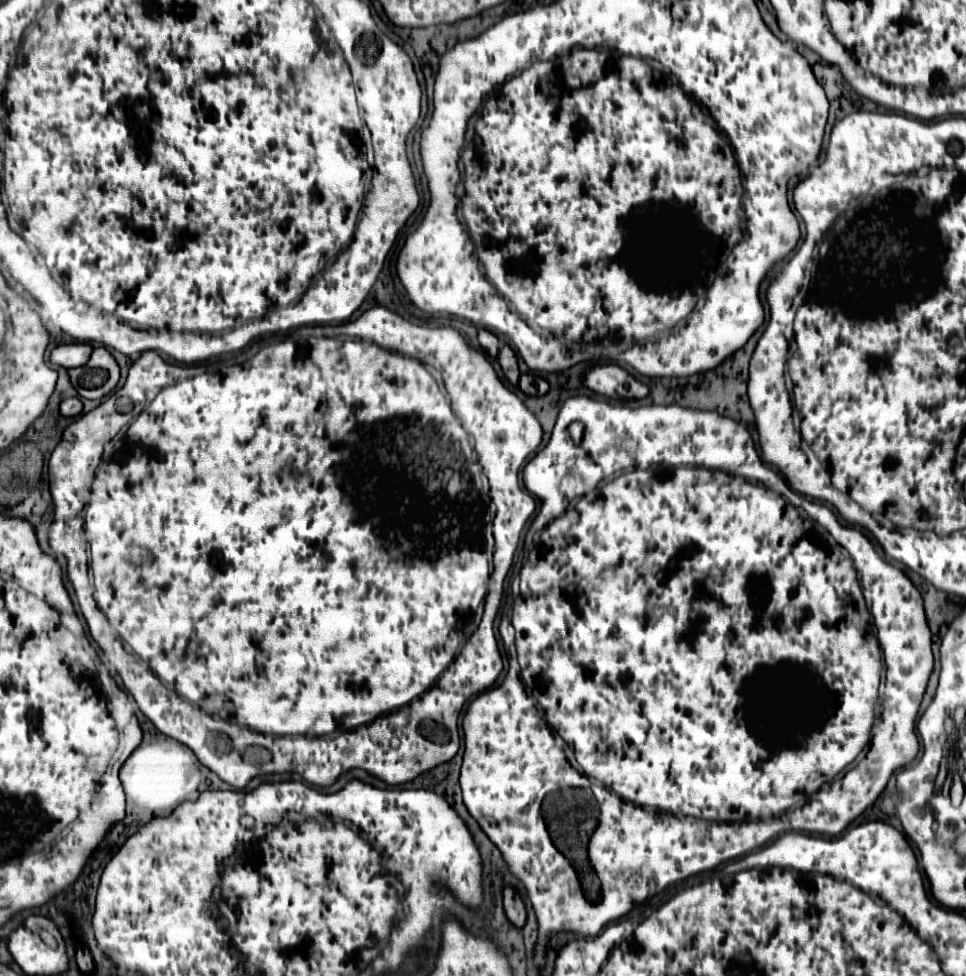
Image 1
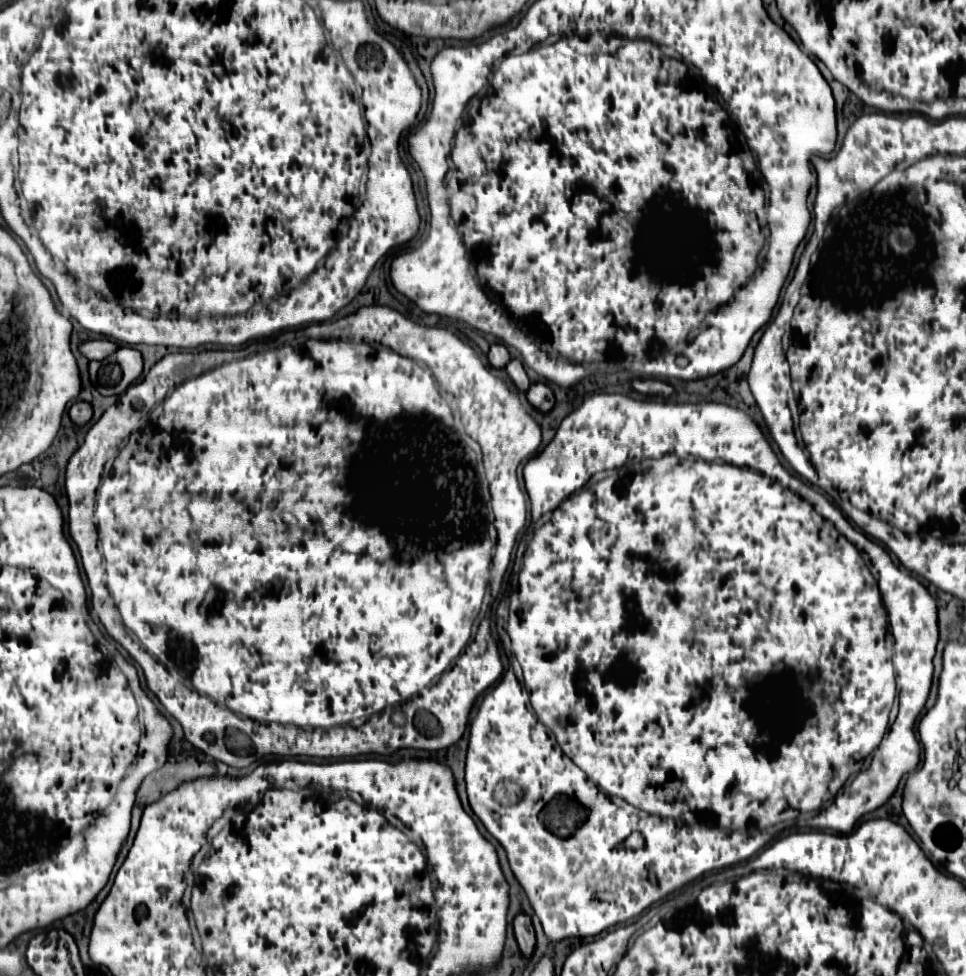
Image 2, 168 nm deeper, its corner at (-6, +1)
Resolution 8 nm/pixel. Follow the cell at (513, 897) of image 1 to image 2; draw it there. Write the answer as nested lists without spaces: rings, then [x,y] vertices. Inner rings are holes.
[[[520,912],[514,918],[514,934],[516,934],[516,940],[518,940],[518,946],[520,946],[522,954],[528,958],[532,954],[532,950],[534,950],[536,936],[534,936],[534,928],[532,928],[530,916],[526,916],[524,912]]]

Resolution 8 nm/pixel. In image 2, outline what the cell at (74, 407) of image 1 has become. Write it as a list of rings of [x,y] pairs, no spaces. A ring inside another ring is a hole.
[[[74,402],[68,410],[74,424],[86,424],[92,418],[92,404],[88,402]]]

